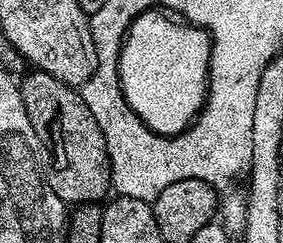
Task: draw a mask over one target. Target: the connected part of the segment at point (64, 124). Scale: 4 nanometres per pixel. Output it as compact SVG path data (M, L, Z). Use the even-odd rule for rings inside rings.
M34 69L31 73L26 76L25 82L22 81L20 83L21 87L21 99L23 100L23 104L27 108L27 116L31 120L31 124L33 125L34 135L39 139L41 138L41 142L43 145L49 149L49 158L53 161L53 171L50 174L47 174L47 181L49 183L49 187L51 188L51 192L55 192L55 196L59 196L59 200L63 200L67 204L97 204L102 201L106 197L105 193L110 193L111 187L113 185L113 169L111 168L111 164L109 163L109 153L107 152L107 144L105 143L105 137L103 136L103 132L99 128L99 124L95 120L95 116L91 112L91 108L87 108L87 104L85 103L84 97L74 87L68 86L67 84L63 84L59 80L55 80L55 76L51 76L50 74L44 74L42 70Z

